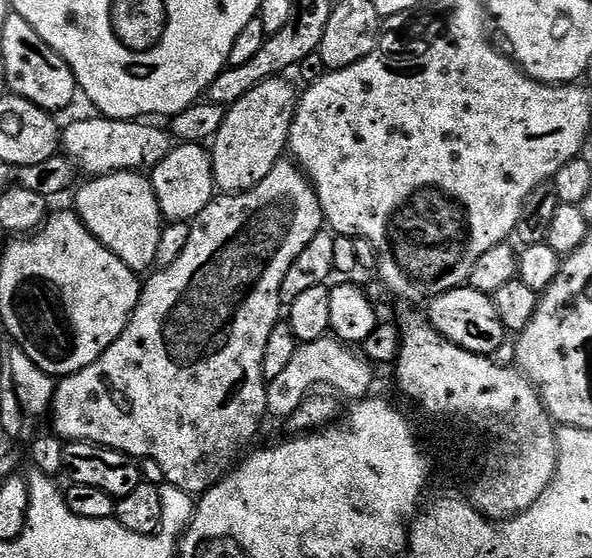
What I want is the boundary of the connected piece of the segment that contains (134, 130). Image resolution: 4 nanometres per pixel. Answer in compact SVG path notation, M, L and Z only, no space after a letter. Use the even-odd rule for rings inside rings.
M92 115L82 121L73 121L64 126L61 135L61 149L64 156L73 162L90 178L106 177L108 173L126 171L152 171L175 147L175 141L157 123L146 123L141 119L115 121L112 117Z

